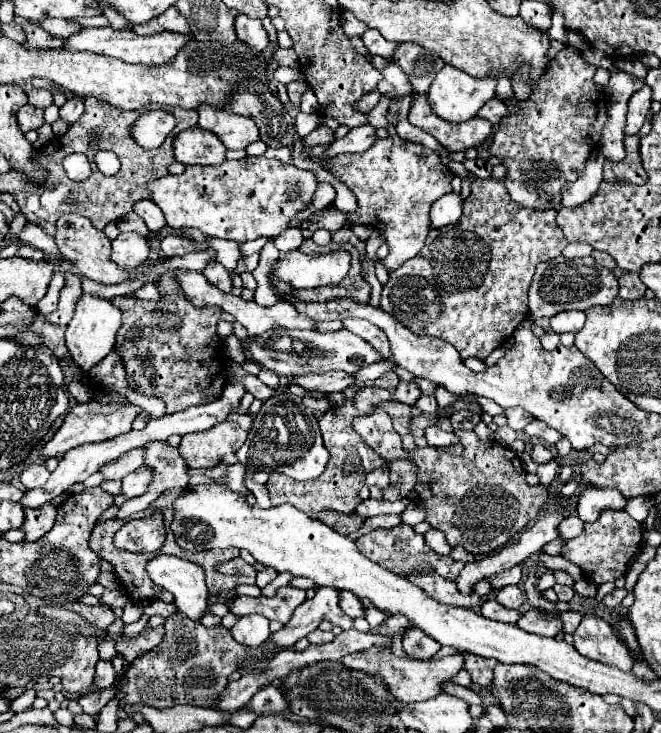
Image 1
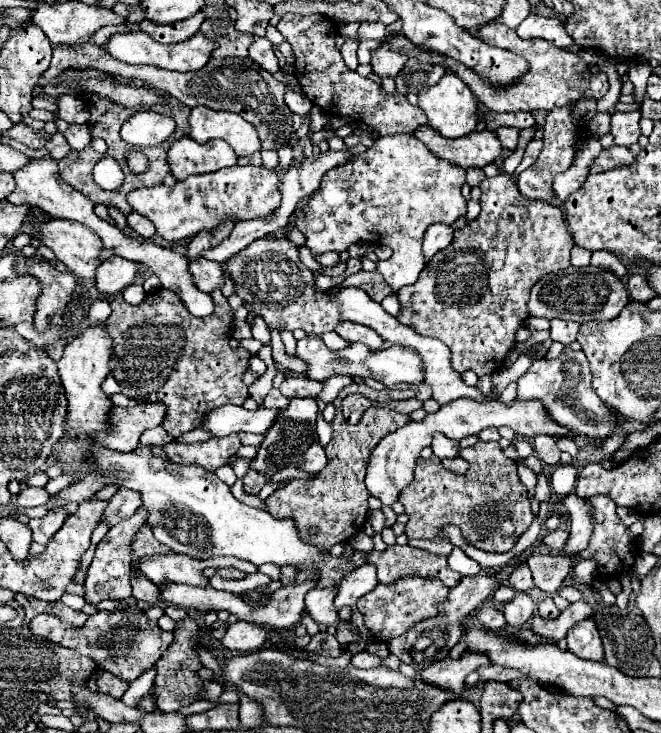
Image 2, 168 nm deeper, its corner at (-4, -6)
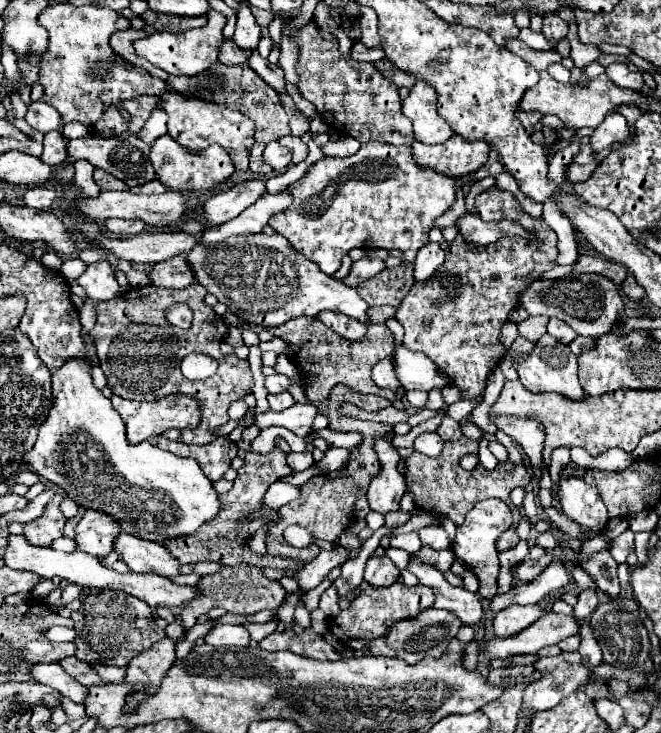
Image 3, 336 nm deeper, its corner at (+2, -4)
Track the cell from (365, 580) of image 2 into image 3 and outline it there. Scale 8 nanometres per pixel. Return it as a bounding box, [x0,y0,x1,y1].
[364,556,400,586]

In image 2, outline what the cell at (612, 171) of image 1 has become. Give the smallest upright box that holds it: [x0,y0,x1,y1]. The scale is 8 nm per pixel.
[594,146,634,170]

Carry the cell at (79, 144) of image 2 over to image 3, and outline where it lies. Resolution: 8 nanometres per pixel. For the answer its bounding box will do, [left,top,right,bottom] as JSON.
[68,132,156,186]

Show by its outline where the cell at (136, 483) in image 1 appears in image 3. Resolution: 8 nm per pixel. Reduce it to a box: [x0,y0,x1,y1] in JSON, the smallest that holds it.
[76,510,120,558]

